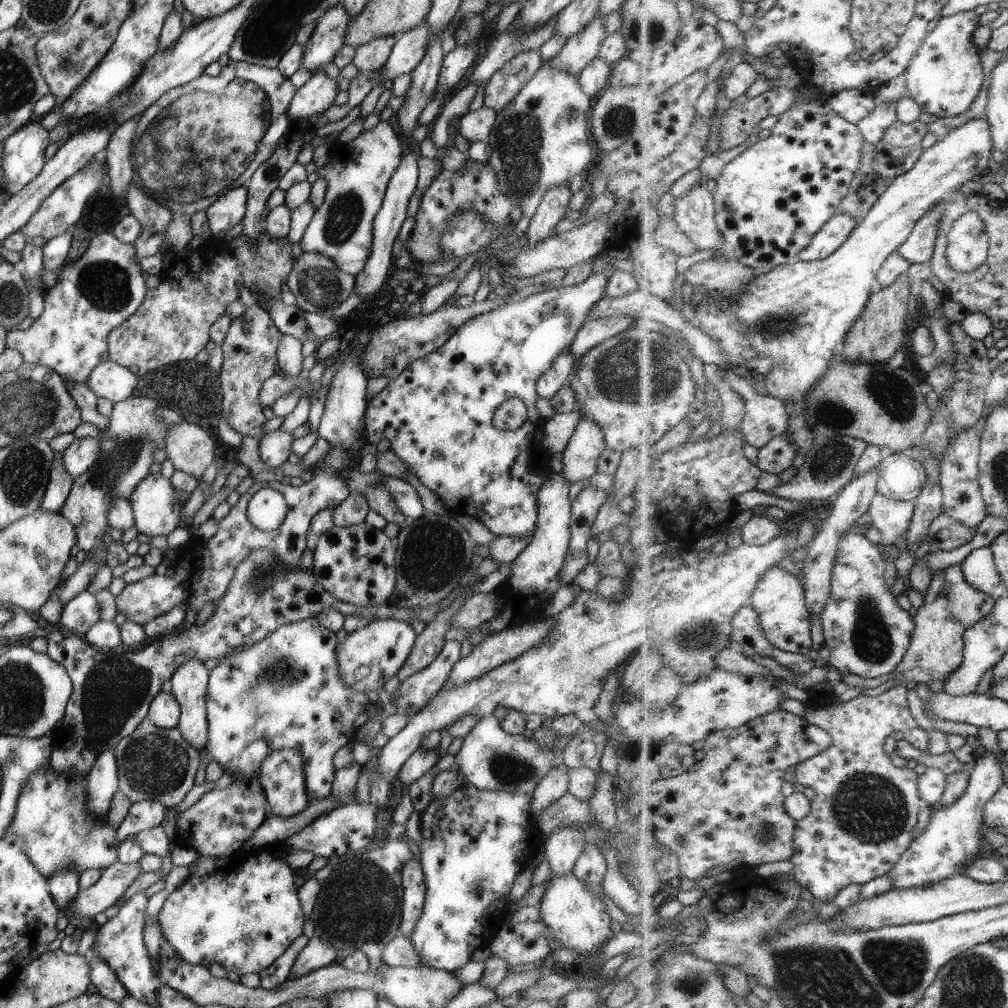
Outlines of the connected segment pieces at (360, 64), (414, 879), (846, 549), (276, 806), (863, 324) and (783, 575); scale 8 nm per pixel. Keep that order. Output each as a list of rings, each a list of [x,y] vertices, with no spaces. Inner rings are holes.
[[[396,35],[374,38],[355,48],[352,63],[359,72],[373,72],[387,60],[396,41]]]
[[[409,857],[400,870],[402,878],[403,896],[400,898],[401,922],[398,929],[401,936],[407,937],[415,926],[416,918],[420,915],[420,910],[424,901],[424,876],[420,862]]]
[[[853,533],[843,535],[837,549],[832,593],[819,617],[824,644],[830,651],[828,666],[841,676],[855,674],[863,678],[885,678],[902,664],[912,643],[916,622],[897,604],[885,584],[888,560],[882,552],[879,544]]]
[[[296,749],[274,750],[260,764],[259,781],[268,804],[268,813],[289,818],[300,813],[308,803],[304,787],[303,761]]]
[[[909,274],[899,276],[887,288],[877,288],[870,296],[866,309],[861,317],[855,321],[844,340],[842,358],[852,363],[885,364],[897,354],[897,350],[904,344],[905,318],[907,318],[907,301],[911,296],[911,282]]]
[[[779,566],[765,573],[762,582],[751,595],[751,605],[759,613],[761,624],[769,642],[788,653],[808,656],[811,640],[811,612],[806,601],[806,589],[803,582]]]

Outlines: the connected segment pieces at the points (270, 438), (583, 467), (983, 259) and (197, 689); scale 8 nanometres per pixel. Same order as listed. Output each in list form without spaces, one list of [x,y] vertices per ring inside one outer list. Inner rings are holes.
[[[279,428],[263,434],[257,445],[260,459],[269,468],[275,468],[275,466],[283,464],[289,456],[291,451],[289,446],[291,446],[293,439],[295,437],[291,435],[291,432],[282,431]]]
[[[580,414],[573,434],[562,450],[561,478],[570,485],[574,482],[586,482],[596,472],[596,460],[606,447],[602,430],[594,422]]]
[[[969,211],[954,222],[946,253],[950,265],[960,273],[974,271],[988,261],[990,238],[979,214]]]
[[[189,657],[175,667],[170,680],[170,692],[180,708],[176,724],[180,735],[194,749],[203,747],[207,719],[205,691],[209,671],[197,657]]]

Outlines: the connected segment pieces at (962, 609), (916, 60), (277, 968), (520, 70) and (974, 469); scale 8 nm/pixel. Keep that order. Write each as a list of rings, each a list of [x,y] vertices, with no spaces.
[[[953,565],[945,570],[945,578],[948,592],[954,602],[954,615],[966,630],[987,616],[995,606],[992,596],[971,588],[963,576],[962,565]]]
[[[965,11],[948,17],[941,16],[938,24],[927,35],[918,53],[911,59],[905,74],[911,98],[922,112],[938,119],[966,113],[985,84],[985,71],[980,48],[973,42],[980,17],[974,11]]]
[[[301,933],[289,944],[287,950],[281,956],[273,960],[267,968],[263,968],[261,972],[258,972],[260,978],[259,987],[271,990],[287,979],[290,976],[290,970],[297,953],[305,946],[307,941],[308,938]]]
[[[529,49],[507,59],[484,83],[483,107],[498,111],[521,90],[541,66],[538,49]]]
[[[969,429],[956,436],[947,447],[941,460],[940,473],[937,475],[942,486],[944,512],[955,520],[961,521],[965,526],[976,529],[988,515],[986,504],[979,482],[980,470],[980,437],[975,429]]]

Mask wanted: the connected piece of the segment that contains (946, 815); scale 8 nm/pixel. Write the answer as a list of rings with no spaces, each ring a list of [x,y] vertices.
[[[988,749],[976,758],[967,792],[951,807],[939,806],[933,809],[924,832],[910,844],[910,848],[903,853],[898,865],[892,870],[894,889],[930,885],[961,873],[961,869],[978,856],[981,845],[985,843],[985,838],[981,835],[981,824],[985,824],[986,804],[1004,783],[1003,762],[1000,754]]]

